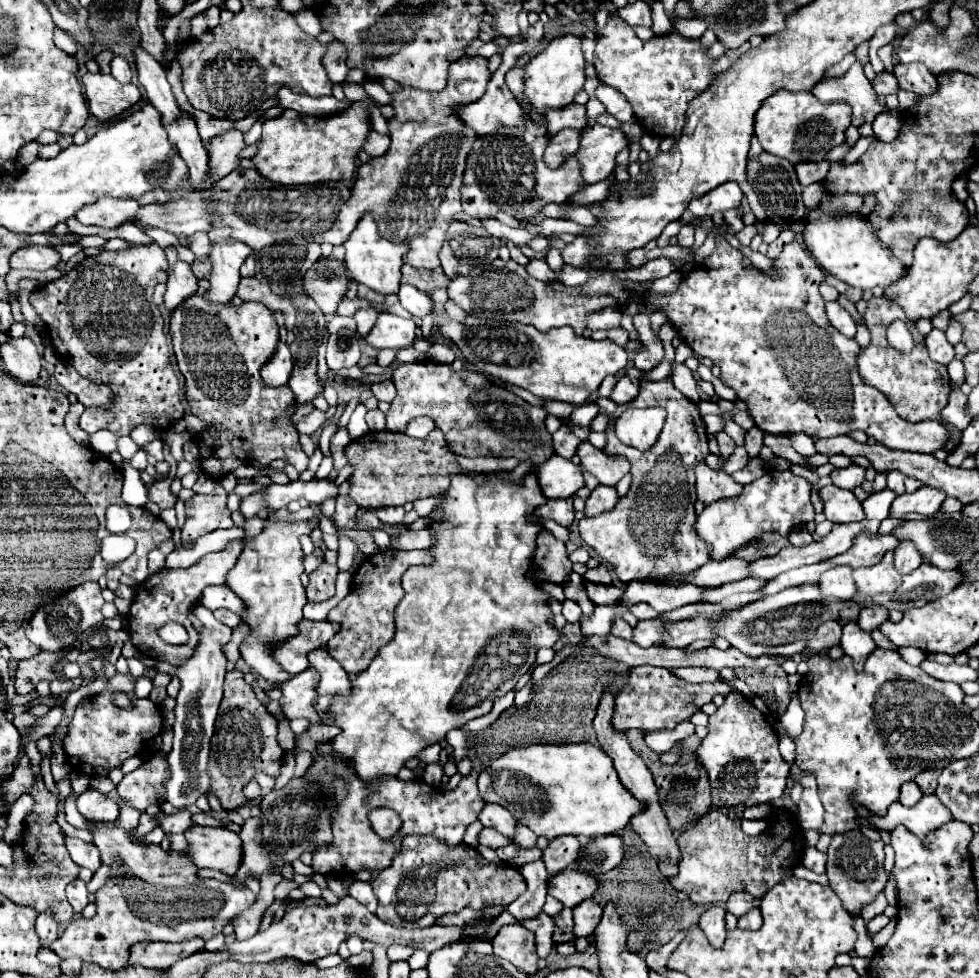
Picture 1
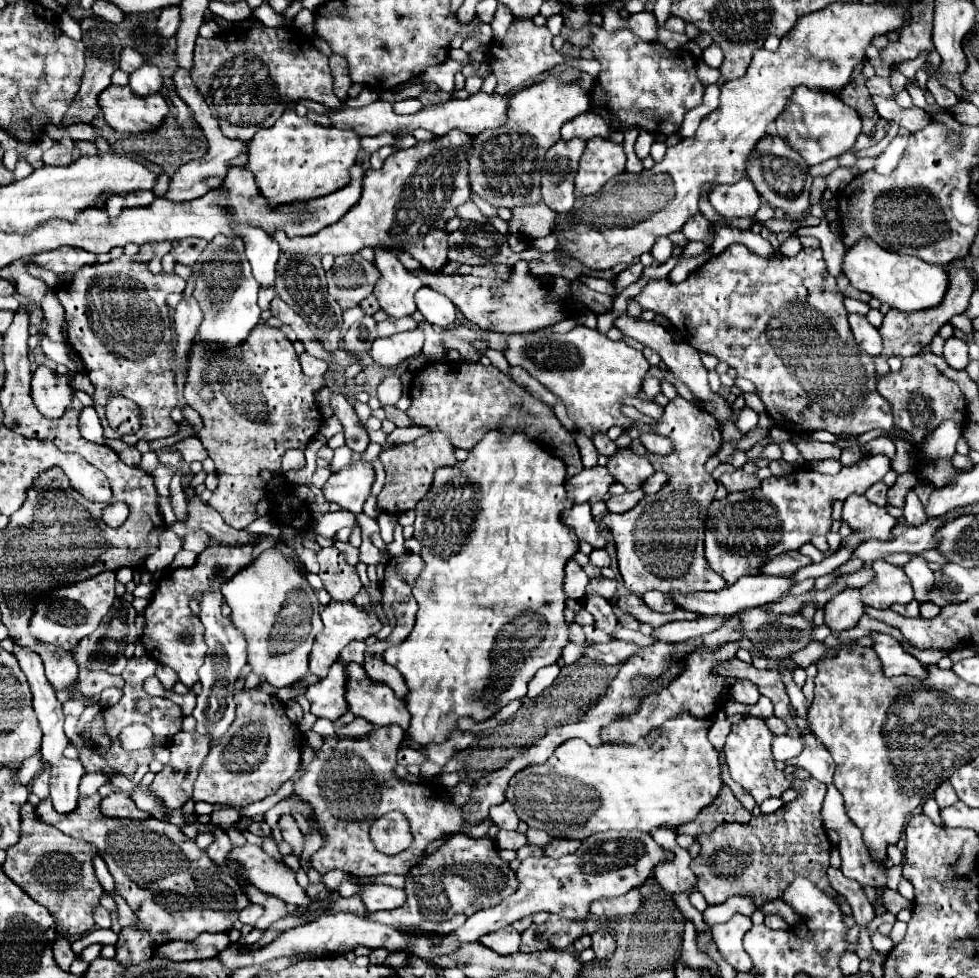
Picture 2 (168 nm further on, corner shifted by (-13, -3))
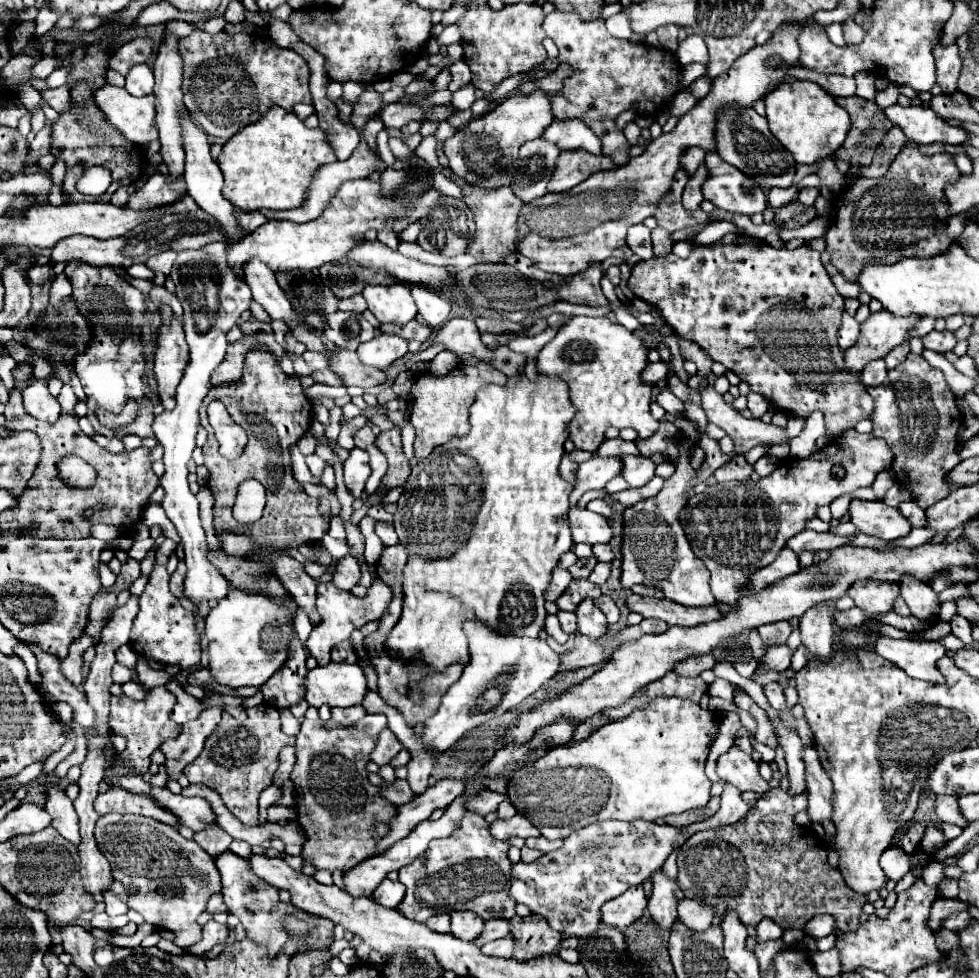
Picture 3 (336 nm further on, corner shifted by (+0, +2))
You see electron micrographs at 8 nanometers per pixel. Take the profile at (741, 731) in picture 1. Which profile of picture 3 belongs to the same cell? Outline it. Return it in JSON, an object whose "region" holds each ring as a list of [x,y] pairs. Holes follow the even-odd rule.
{"region":[[[732,746],[718,758],[718,776],[742,792],[752,790],[756,794],[766,794],[770,790],[770,784],[758,772],[758,764],[738,746]]]}

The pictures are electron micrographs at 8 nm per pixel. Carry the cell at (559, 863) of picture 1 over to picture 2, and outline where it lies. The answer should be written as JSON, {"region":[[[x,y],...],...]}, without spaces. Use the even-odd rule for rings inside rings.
{"region":[[[553,839],[543,847],[543,853],[547,857],[559,859],[561,855],[569,855],[581,847],[581,841],[567,841],[567,839]]]}

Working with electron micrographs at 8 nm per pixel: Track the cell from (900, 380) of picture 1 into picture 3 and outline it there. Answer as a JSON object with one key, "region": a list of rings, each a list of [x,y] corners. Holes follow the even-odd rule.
{"region":[[[908,354],[906,360],[888,370],[888,378],[874,388],[868,388],[870,396],[874,398],[874,412],[870,416],[872,420],[872,434],[878,438],[884,438],[890,446],[890,450],[894,452],[894,462],[892,462],[892,470],[896,472],[896,478],[902,486],[906,486],[914,500],[918,502],[918,506],[922,506],[924,510],[928,506],[932,506],[934,502],[942,500],[948,496],[948,486],[944,484],[944,476],[962,460],[958,454],[958,442],[956,442],[956,432],[962,424],[962,414],[956,406],[954,412],[954,394],[950,392],[944,374],[936,368],[932,368],[928,362],[924,362],[922,356],[916,354]]]}

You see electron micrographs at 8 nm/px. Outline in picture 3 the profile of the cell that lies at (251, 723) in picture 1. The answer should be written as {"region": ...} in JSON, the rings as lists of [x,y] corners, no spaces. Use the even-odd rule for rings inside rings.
{"region":[[[258,704],[254,708],[246,708],[246,714],[248,718],[240,726],[230,712],[224,712],[220,726],[216,726],[212,736],[208,736],[200,756],[184,768],[184,776],[190,784],[206,784],[216,790],[240,822],[256,826],[258,796],[272,784],[272,774],[278,768],[278,752],[286,744],[292,744],[294,738],[280,730],[280,712],[274,706]]]}

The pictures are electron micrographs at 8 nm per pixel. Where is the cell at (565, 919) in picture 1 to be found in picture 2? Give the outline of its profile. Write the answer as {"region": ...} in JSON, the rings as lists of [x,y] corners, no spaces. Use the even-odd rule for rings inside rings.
{"region":[[[549,915],[549,919],[535,929],[535,933],[539,939],[547,939],[553,949],[567,949],[583,935],[583,923],[569,923],[569,919]]]}

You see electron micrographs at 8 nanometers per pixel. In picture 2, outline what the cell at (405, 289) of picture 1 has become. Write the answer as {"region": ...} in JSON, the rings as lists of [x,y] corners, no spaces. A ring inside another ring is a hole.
{"region":[[[421,287],[415,293],[415,303],[429,323],[439,325],[443,329],[451,327],[457,319],[457,307],[453,307],[453,303],[449,303],[449,299],[445,299],[441,293],[437,293],[429,287]]]}

